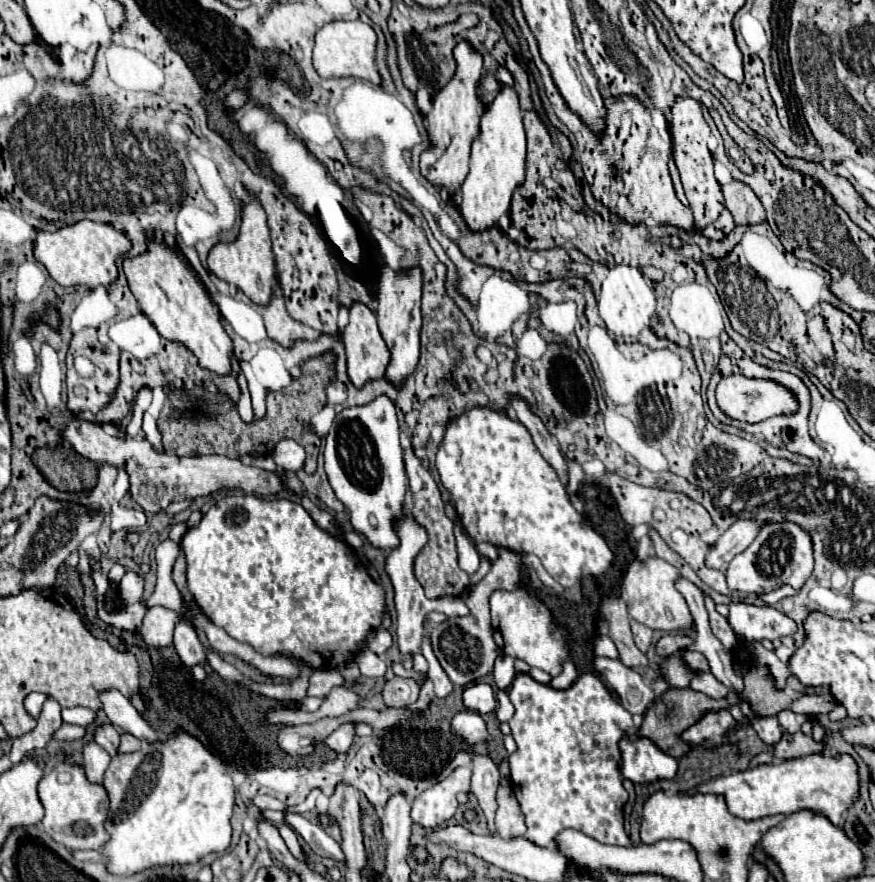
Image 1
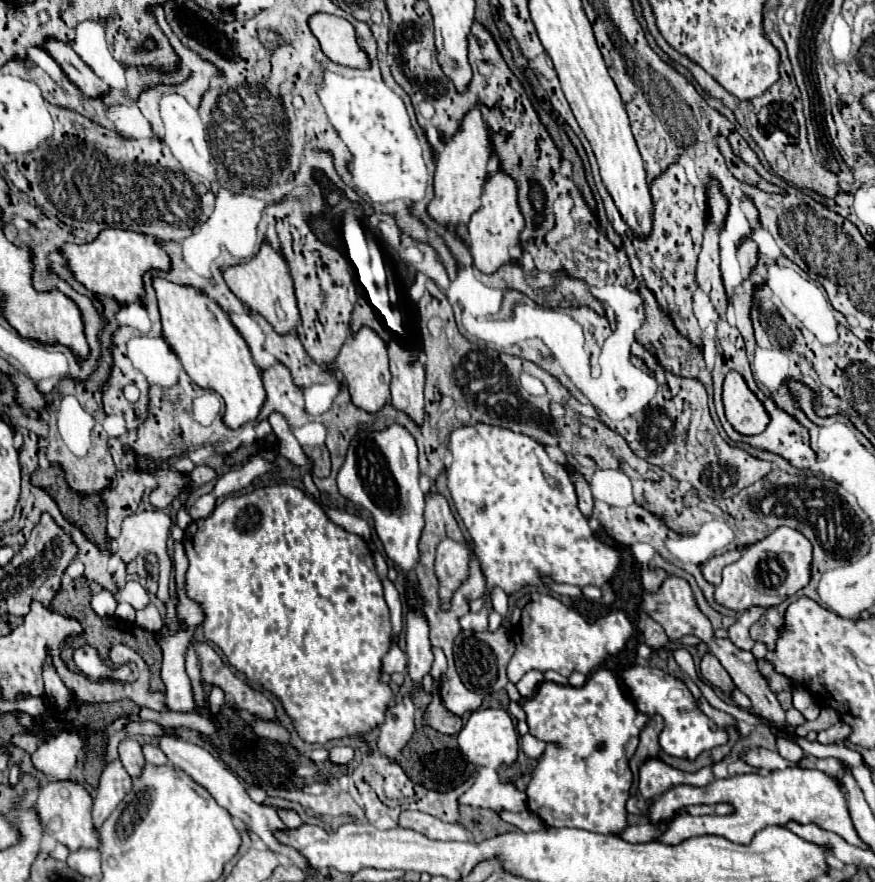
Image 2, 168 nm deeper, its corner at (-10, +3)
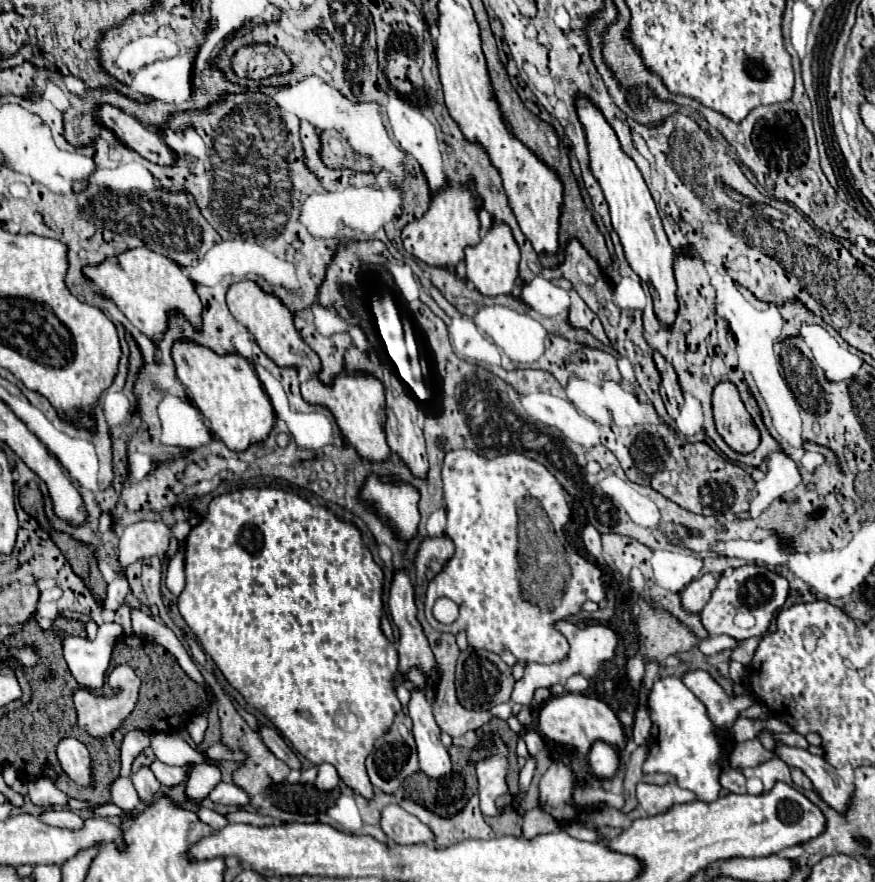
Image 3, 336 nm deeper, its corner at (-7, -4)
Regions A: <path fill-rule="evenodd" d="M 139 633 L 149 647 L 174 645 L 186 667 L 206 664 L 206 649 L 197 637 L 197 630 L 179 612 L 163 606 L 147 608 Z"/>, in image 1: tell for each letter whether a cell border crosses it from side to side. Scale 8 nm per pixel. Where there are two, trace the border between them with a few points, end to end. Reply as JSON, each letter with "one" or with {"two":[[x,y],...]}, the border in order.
{"A":{"two":[[188,621],[181,618],[174,625],[172,640],[174,644]]}}

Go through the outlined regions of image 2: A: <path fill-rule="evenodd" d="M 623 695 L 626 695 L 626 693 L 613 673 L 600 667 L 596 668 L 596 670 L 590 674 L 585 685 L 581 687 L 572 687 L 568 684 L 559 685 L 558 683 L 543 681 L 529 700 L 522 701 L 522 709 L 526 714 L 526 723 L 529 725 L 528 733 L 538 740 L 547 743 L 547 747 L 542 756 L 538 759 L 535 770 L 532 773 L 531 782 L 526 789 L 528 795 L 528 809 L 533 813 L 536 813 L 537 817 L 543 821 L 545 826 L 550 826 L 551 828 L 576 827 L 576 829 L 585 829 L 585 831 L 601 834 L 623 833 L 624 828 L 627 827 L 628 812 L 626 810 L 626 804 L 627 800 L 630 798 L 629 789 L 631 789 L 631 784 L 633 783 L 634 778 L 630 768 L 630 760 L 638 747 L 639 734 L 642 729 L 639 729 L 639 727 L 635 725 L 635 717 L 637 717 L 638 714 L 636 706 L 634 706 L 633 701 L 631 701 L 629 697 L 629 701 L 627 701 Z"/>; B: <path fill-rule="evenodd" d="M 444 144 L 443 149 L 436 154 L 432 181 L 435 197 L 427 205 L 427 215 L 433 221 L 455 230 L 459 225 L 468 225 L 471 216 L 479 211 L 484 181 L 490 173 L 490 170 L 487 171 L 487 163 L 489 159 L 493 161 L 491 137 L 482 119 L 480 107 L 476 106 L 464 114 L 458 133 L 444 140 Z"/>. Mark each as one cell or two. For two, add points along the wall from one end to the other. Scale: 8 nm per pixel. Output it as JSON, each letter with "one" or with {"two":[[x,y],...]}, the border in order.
{"A":"one","B":"one"}

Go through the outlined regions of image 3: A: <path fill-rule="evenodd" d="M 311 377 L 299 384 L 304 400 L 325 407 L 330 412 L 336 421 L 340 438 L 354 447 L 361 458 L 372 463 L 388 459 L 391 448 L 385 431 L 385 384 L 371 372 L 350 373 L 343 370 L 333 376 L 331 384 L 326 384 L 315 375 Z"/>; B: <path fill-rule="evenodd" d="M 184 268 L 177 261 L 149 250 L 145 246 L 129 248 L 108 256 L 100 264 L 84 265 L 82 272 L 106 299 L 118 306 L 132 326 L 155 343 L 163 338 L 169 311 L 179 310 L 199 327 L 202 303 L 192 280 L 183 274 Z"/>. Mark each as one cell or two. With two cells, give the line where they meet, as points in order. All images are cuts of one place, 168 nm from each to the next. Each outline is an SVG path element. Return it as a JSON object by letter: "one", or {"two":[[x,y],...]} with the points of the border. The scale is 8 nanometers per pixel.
{"A":"one","B":"one"}

